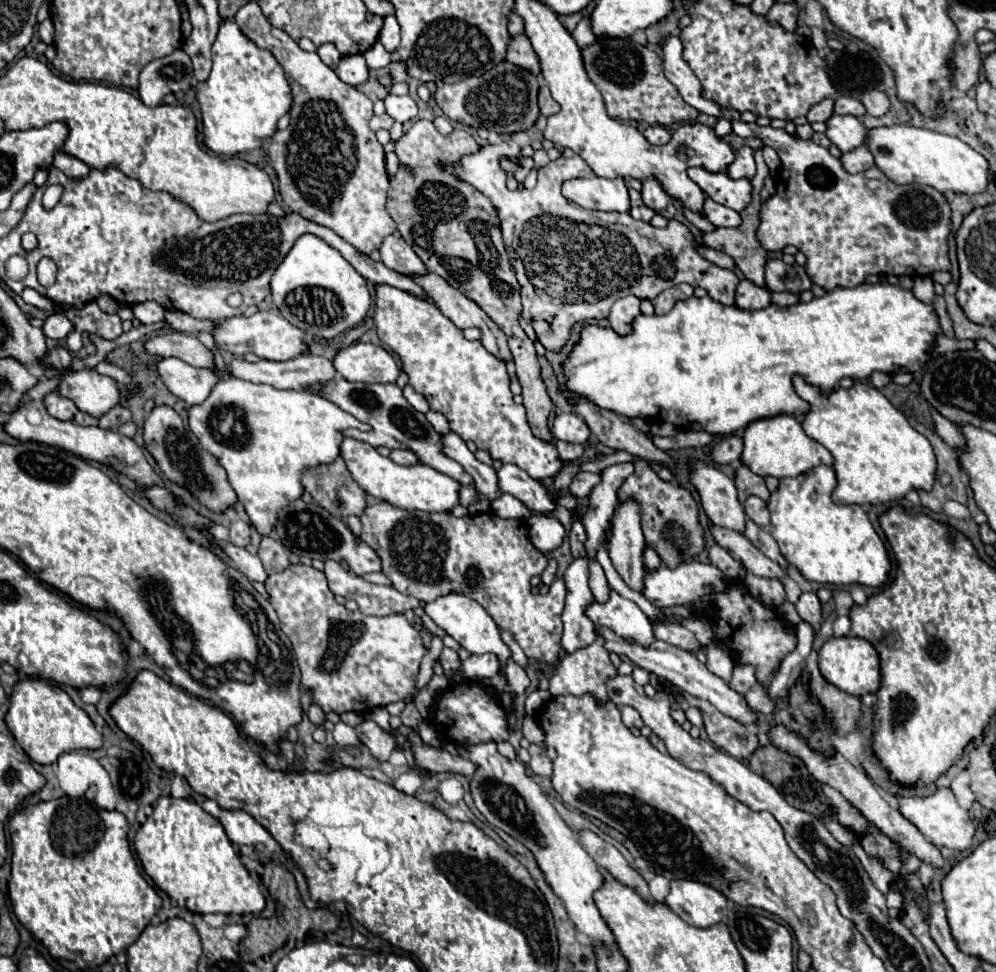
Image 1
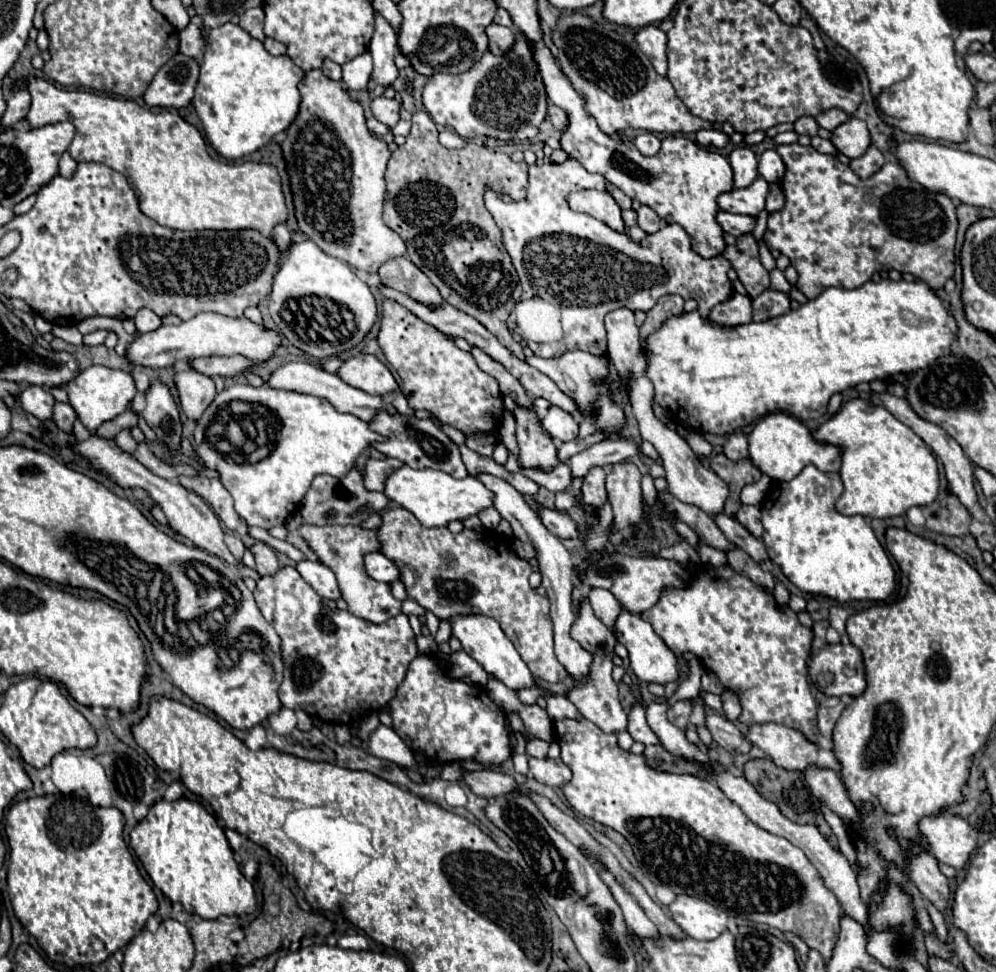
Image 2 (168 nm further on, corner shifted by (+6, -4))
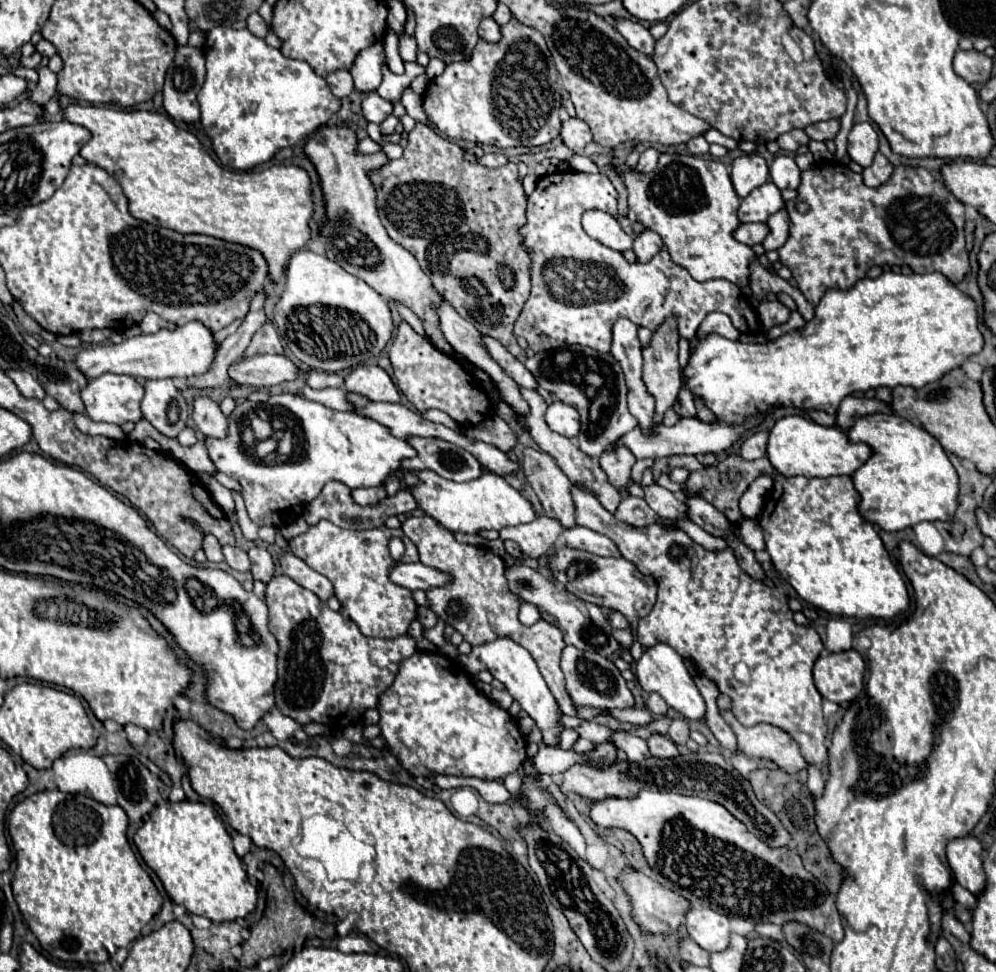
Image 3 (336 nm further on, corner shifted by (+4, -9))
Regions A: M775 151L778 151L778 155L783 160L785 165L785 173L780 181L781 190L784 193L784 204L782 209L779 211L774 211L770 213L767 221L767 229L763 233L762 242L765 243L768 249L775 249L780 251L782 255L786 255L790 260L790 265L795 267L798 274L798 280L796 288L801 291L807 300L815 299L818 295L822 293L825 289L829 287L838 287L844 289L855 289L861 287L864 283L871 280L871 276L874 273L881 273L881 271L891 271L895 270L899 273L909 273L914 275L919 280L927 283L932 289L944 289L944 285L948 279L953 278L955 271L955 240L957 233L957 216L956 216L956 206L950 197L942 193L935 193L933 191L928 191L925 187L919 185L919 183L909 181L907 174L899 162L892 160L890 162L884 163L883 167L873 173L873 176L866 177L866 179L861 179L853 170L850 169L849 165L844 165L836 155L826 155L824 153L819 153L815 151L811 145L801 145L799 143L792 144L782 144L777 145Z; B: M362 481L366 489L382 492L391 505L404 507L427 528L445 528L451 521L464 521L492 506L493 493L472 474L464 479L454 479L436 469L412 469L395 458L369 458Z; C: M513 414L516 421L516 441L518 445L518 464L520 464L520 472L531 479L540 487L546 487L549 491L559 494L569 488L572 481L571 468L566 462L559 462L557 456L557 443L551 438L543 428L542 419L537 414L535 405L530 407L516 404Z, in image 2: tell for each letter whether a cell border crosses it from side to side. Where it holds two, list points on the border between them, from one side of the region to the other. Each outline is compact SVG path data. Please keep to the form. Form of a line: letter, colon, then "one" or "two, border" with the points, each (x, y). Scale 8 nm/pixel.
A: one
B: two, border (403, 464), (399, 468), (395, 468), (384, 479), (382, 491)
C: two, border (558, 462), (547, 469), (542, 467), (520, 467)

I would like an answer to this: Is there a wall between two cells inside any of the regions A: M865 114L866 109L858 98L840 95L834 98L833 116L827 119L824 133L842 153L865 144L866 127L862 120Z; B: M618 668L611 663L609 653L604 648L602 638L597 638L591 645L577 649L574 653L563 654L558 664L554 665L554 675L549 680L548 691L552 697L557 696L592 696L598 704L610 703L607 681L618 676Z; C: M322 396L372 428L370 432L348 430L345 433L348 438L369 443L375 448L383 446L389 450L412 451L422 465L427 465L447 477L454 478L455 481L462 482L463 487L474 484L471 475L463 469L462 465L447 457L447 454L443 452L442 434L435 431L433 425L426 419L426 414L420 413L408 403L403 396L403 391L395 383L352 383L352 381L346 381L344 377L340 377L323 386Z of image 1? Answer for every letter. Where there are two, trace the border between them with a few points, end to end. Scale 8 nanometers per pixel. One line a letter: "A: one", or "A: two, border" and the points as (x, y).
A: two, border (833, 114), (852, 114), (861, 120)
B: one
C: one

